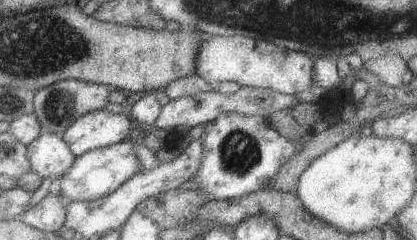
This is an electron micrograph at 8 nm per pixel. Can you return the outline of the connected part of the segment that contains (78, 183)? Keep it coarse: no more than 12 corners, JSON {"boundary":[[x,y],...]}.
{"boundary":[[129,140],[78,158],[59,194],[67,205],[120,190],[142,168]]}

